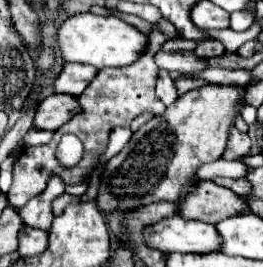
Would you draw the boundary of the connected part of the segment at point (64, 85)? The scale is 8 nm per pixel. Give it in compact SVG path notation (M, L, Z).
M65 64L53 82L53 90L79 96L95 78L95 74L97 68L89 68L87 64Z

